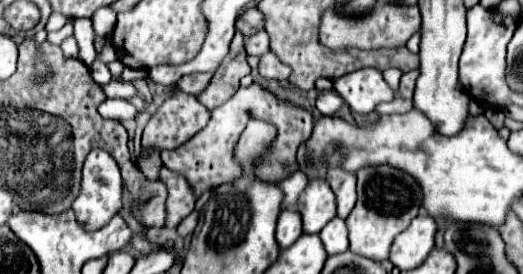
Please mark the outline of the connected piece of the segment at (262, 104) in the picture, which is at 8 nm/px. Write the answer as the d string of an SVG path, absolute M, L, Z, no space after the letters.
M253 83L249 87L239 87L237 93L223 107L213 109L209 125L205 129L201 129L191 141L187 141L185 145L181 145L179 149L173 149L173 151L163 149L161 151L163 165L167 169L179 173L181 177L185 177L185 181L189 183L195 199L199 199L205 191L209 191L209 189L213 189L221 183L231 183L241 173L239 163L233 161L233 147L235 147L235 141L239 139L241 131L245 129L245 125L251 117L271 121L277 127L277 139L275 139L275 145L273 145L271 153L267 155L267 159L263 157L255 165L257 177L261 177L265 181L271 181L271 183L279 183L279 181L287 179L291 173L295 173L299 169L299 163L297 163L297 157L295 157L297 147L303 141L307 141L307 137L311 135L313 115L311 115L311 111L307 111L307 109L295 105L295 103L277 99L269 89L261 87L259 83Z

